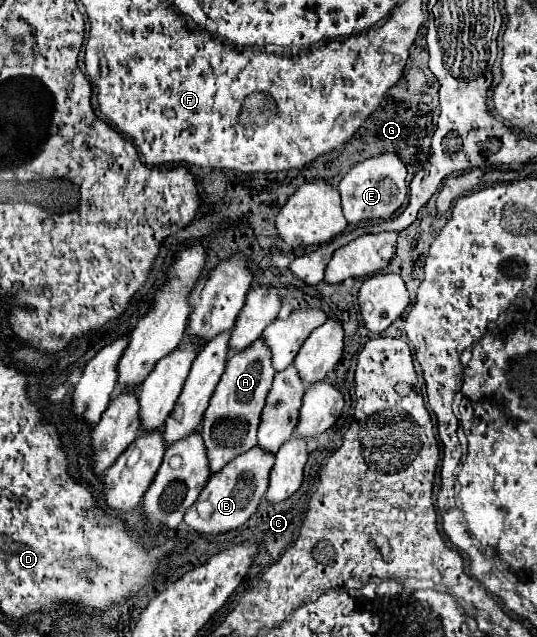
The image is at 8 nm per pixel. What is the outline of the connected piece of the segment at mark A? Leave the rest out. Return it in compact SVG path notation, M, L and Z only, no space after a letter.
M263 337L253 343L253 347L245 347L245 351L237 351L237 355L229 357L225 373L211 397L201 423L201 435L205 439L211 473L217 473L223 465L249 451L257 443L257 427L261 411L265 407L265 395L273 385L275 373L277 371L273 371L271 351L269 347L265 347Z

